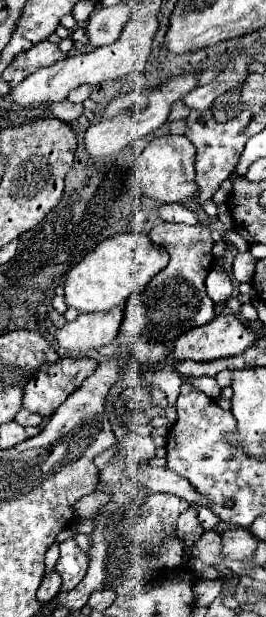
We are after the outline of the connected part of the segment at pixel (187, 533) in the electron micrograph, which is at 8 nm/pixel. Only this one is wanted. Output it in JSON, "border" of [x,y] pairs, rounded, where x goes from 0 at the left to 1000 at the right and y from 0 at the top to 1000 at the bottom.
{"border":[[[703,825],[673,835],[665,841],[665,870],[680,874],[688,887],[726,883],[733,877],[748,877],[748,870],[763,867],[763,854],[741,844],[741,828],[733,825]]]}

